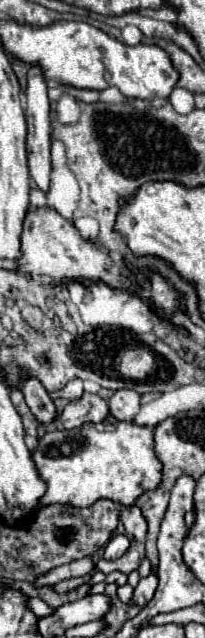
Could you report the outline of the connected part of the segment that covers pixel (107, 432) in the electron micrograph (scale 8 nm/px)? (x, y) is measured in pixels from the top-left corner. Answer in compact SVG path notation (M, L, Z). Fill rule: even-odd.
M100 422L100 424L84 424L74 430L56 430L48 432L38 450L32 452L32 460L36 464L38 474L46 482L48 490L42 498L42 506L46 504L70 504L76 508L92 506L96 500L112 500L122 506L132 506L140 494L148 490L156 490L162 482L162 462L154 452L154 430L148 426L138 426L134 422Z

